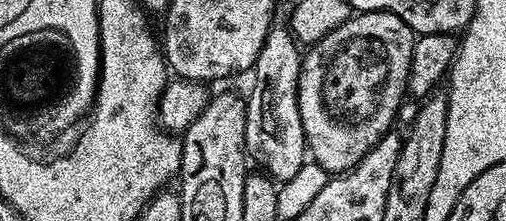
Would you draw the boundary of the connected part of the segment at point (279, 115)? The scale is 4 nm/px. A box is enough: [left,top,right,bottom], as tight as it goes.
[244,25,306,180]

